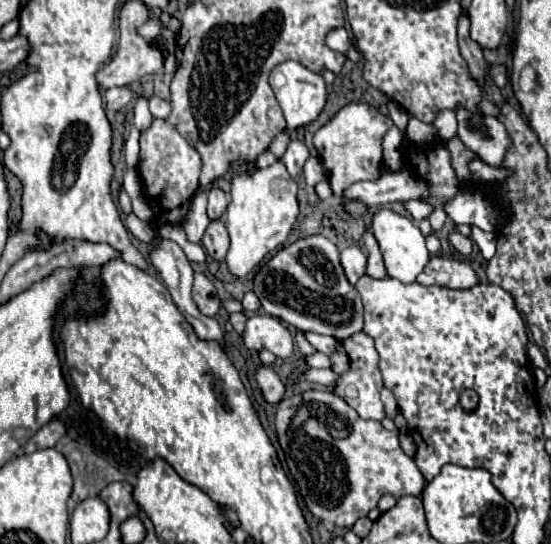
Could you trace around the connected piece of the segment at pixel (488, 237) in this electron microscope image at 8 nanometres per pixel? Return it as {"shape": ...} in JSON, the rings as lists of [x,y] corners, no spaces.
{"shape":[[[472,227],[472,241],[480,247],[482,257],[486,261],[490,261],[494,257],[494,253],[496,253],[496,235],[494,233],[484,233],[478,227]]]}

